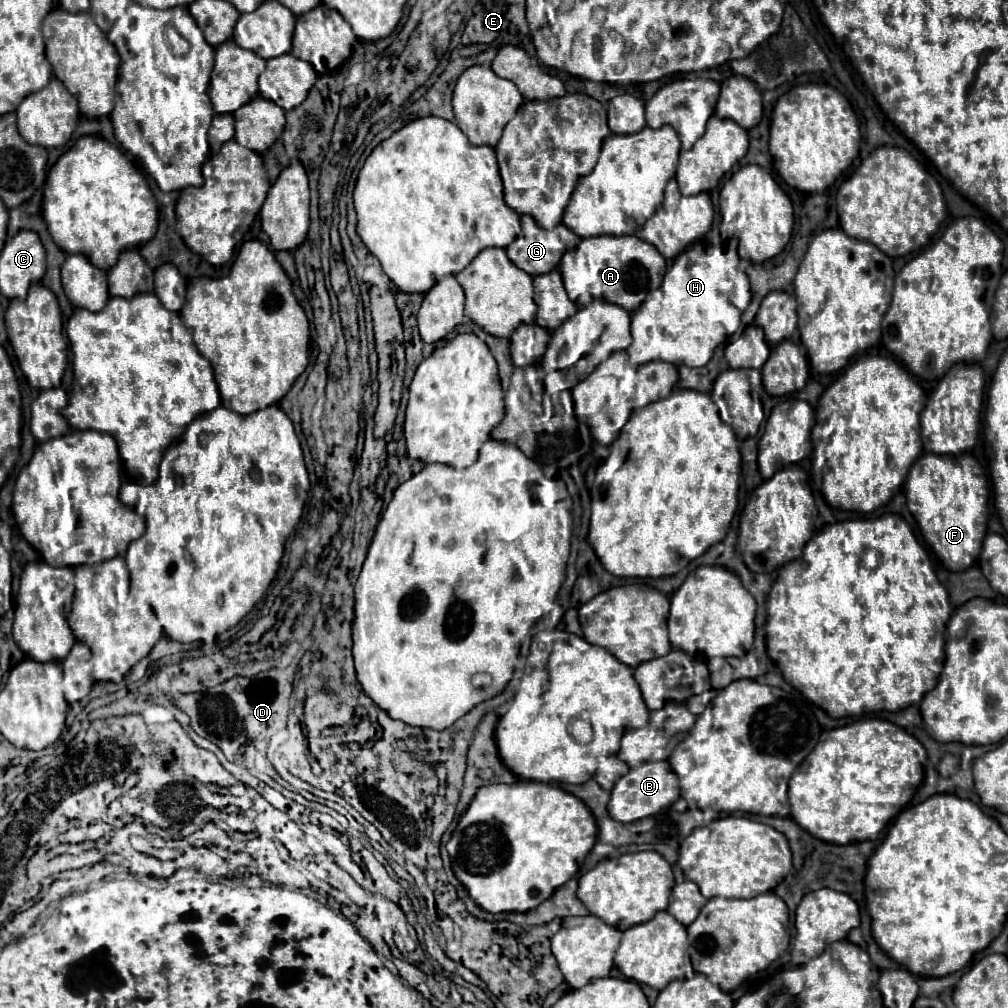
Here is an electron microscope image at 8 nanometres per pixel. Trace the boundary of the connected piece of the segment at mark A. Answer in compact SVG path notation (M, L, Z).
M593 236L583 238L577 248L569 250L559 272L563 276L565 290L579 308L589 306L591 300L607 300L629 312L637 310L647 292L657 290L663 282L667 264L655 246L649 246L637 236Z

